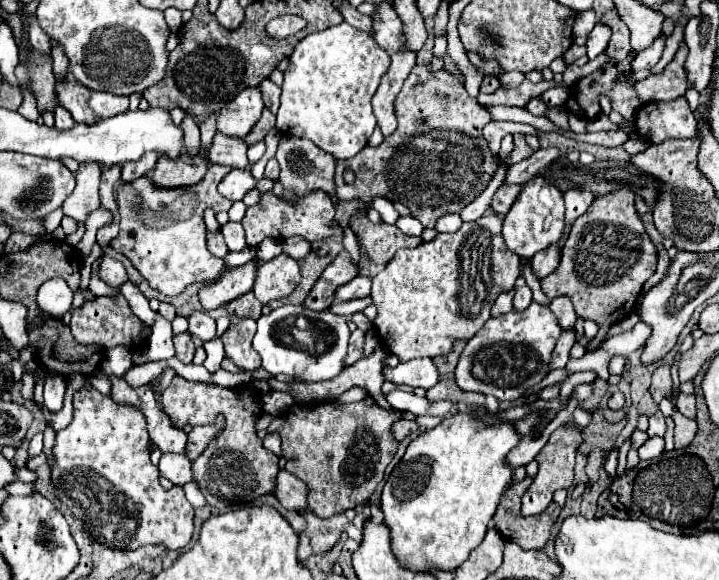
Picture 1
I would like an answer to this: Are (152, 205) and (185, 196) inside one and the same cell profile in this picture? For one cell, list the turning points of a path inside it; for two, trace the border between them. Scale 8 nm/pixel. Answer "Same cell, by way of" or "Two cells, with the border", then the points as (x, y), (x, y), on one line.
Same cell, by way of (174, 206)

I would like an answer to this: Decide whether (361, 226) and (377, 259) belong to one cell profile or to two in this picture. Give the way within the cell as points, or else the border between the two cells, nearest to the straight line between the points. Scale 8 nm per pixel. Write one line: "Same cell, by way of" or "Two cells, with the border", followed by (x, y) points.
Same cell, by way of (368, 242)

